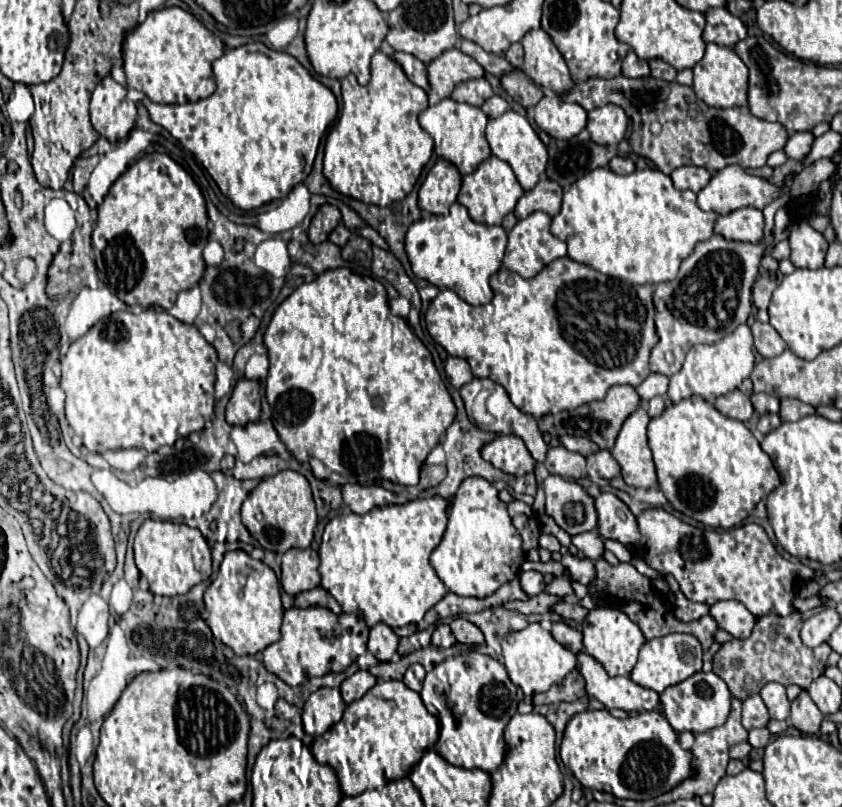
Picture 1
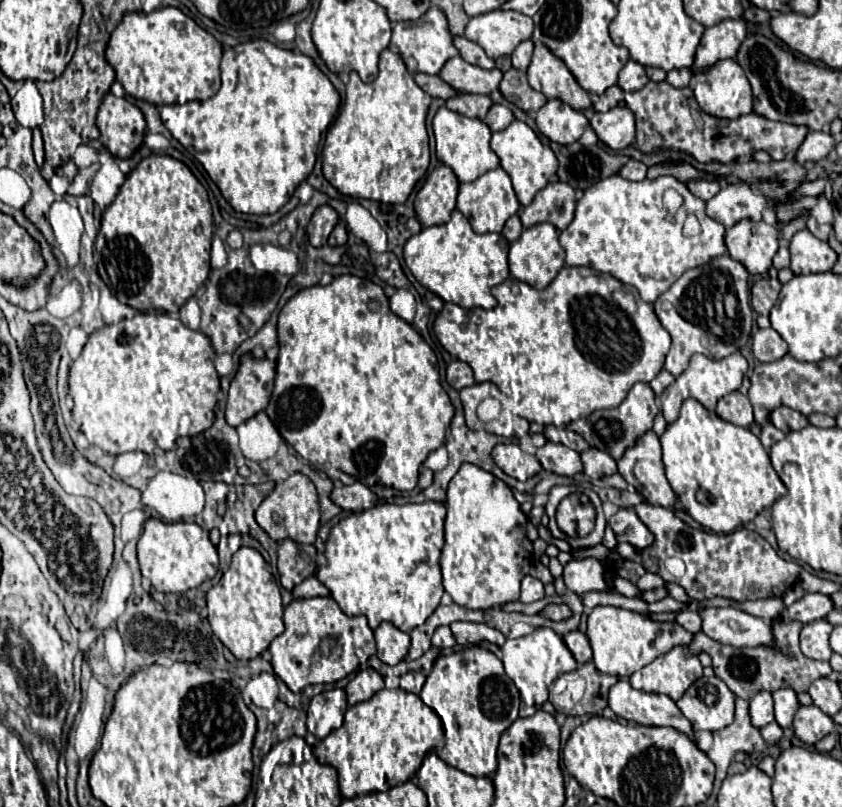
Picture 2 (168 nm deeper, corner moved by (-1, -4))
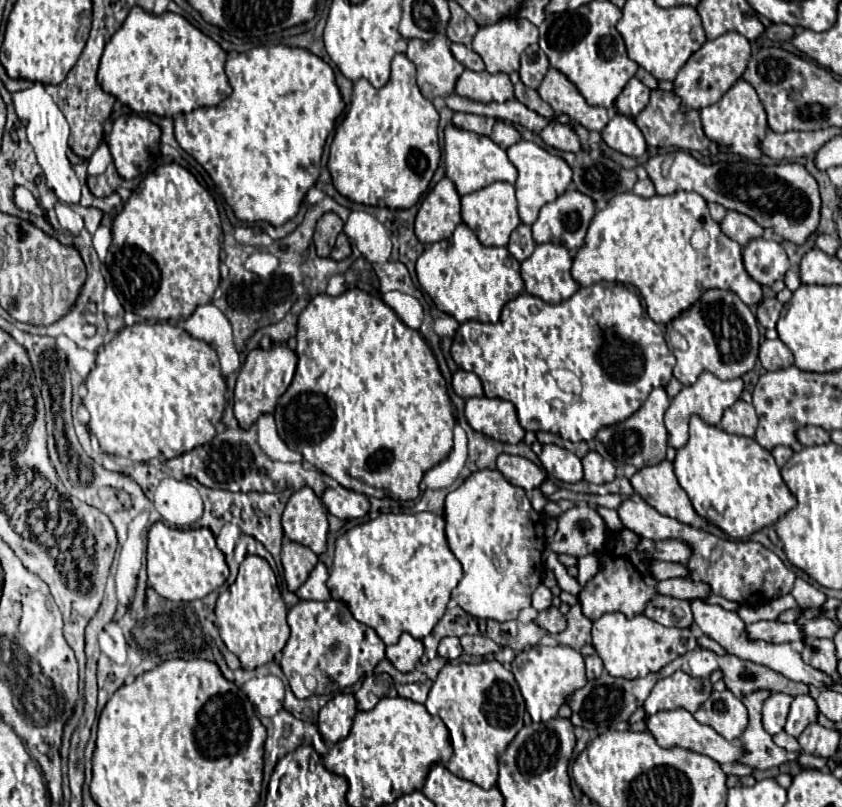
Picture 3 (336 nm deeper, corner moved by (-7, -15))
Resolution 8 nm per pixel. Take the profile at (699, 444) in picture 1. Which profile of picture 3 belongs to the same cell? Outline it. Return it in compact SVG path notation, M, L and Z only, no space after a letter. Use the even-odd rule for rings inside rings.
M697 415L689 421L689 441L677 449L673 465L677 481L689 495L697 515L733 539L751 537L797 505L767 449L751 437L731 435Z

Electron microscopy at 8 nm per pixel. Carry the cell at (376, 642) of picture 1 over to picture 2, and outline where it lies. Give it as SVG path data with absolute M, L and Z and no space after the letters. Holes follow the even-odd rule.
M383 622L375 630L375 642L377 642L377 658L383 660L385 664L395 666L407 656L411 638L409 634L395 628L391 622Z

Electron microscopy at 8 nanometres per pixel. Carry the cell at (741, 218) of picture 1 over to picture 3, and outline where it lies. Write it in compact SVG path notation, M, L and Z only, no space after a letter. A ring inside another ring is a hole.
M763 237L751 239L743 247L743 265L749 277L759 285L773 285L777 279L783 279L785 271L791 267L783 245Z

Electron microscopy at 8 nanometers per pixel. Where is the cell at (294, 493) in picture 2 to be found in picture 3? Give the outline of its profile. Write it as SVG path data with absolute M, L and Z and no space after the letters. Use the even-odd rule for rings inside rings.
M311 487L295 491L283 511L285 535L321 555L327 541L327 509Z

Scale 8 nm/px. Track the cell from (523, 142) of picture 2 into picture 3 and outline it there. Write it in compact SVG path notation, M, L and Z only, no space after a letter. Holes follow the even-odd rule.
M521 139L515 145L511 145L507 149L507 157L519 171L519 177L515 181L517 203L519 203L519 217L521 217L521 221L525 225L533 225L535 219L537 219L539 209L543 205L555 201L569 187L569 183L571 183L571 169L561 157L547 153L543 147L535 145L533 141L525 141L525 139Z

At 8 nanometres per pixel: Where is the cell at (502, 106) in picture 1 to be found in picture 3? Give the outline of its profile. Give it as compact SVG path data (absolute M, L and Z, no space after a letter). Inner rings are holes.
M499 119L499 121L495 121L491 139L493 139L501 149L509 149L513 143L521 141L521 135L519 135L519 131L517 131L511 123Z

